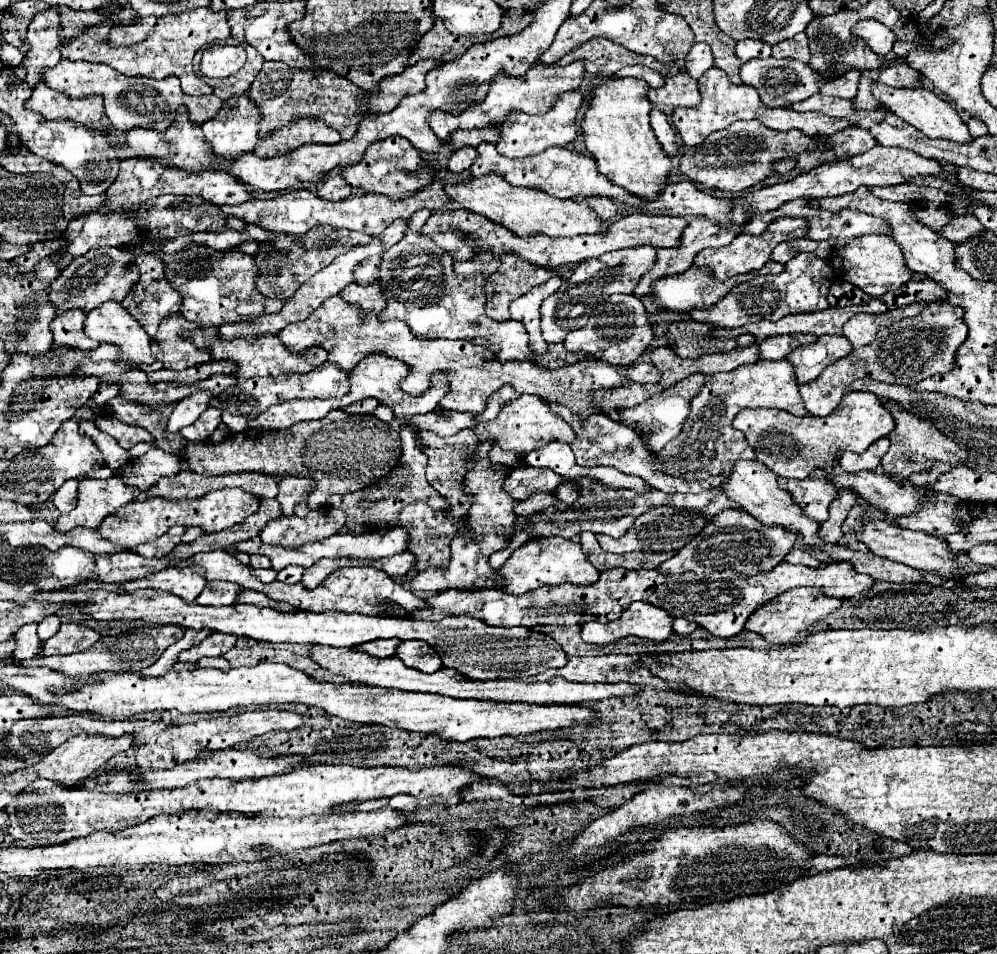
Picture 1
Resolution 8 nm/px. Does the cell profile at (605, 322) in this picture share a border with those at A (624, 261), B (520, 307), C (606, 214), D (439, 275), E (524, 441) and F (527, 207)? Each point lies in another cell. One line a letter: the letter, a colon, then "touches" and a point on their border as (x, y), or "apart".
A: touches (596, 311)
B: apart
C: apart
D: touches (575, 352)
E: apart
F: apart

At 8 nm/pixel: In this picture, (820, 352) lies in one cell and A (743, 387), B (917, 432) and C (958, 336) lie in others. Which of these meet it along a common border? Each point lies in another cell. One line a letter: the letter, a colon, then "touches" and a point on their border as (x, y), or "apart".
A: touches (793, 370)
B: apart
C: touches (827, 367)

